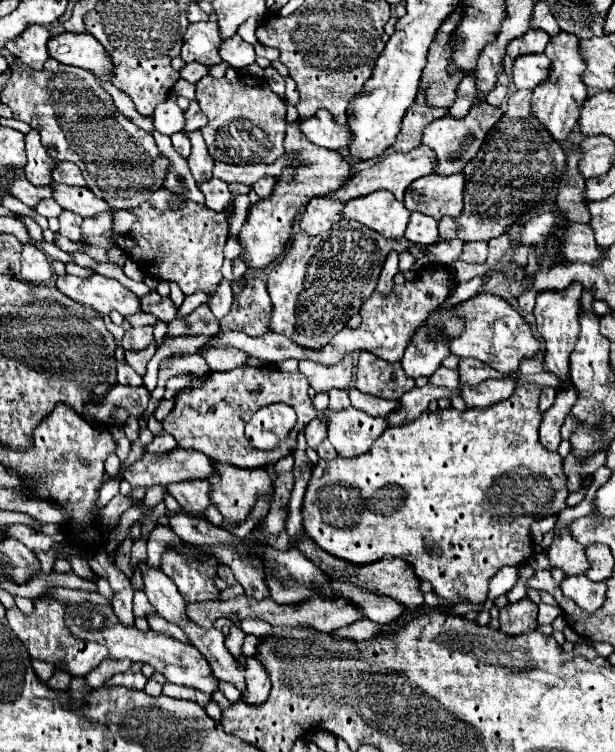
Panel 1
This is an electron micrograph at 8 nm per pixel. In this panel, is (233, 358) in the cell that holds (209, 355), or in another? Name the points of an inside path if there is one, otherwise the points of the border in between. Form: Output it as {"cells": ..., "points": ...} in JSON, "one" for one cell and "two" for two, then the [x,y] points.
{"cells":"one","points":[[221,355]]}

